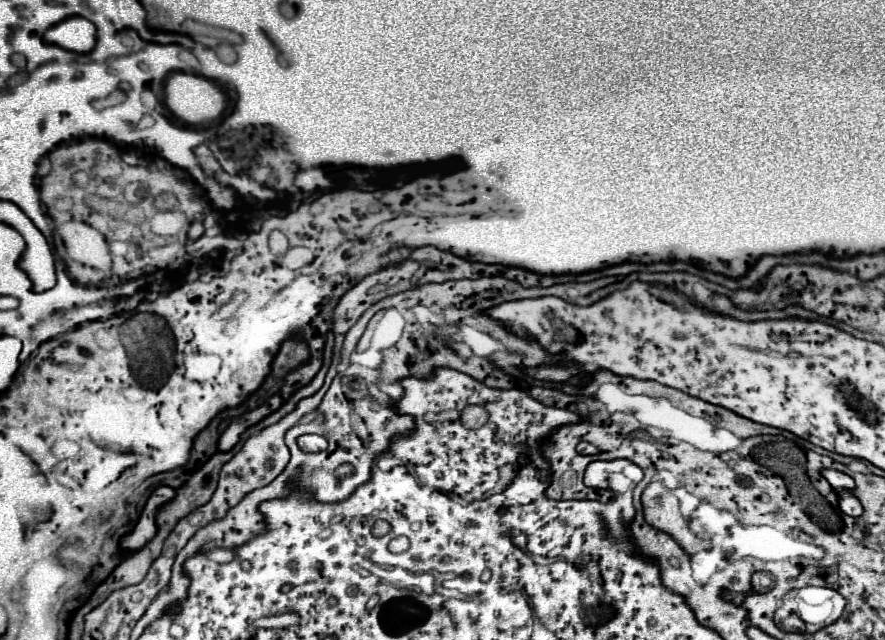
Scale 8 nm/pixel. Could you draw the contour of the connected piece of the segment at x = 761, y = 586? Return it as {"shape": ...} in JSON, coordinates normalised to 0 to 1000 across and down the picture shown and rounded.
{"shape":[[[852,895],[850,908],[852,908],[852,920],[856,920],[856,927],[870,923],[875,917],[875,902],[870,895]]]}

